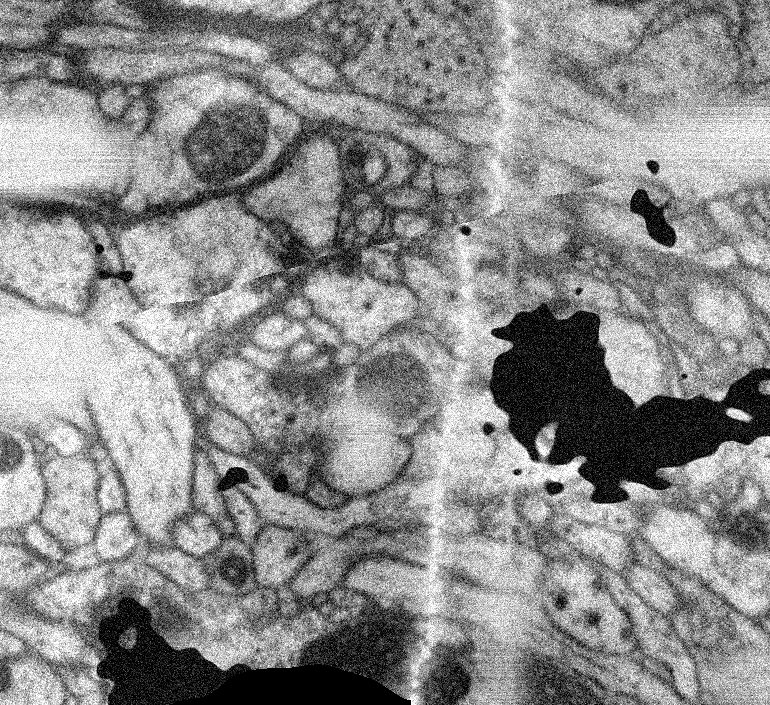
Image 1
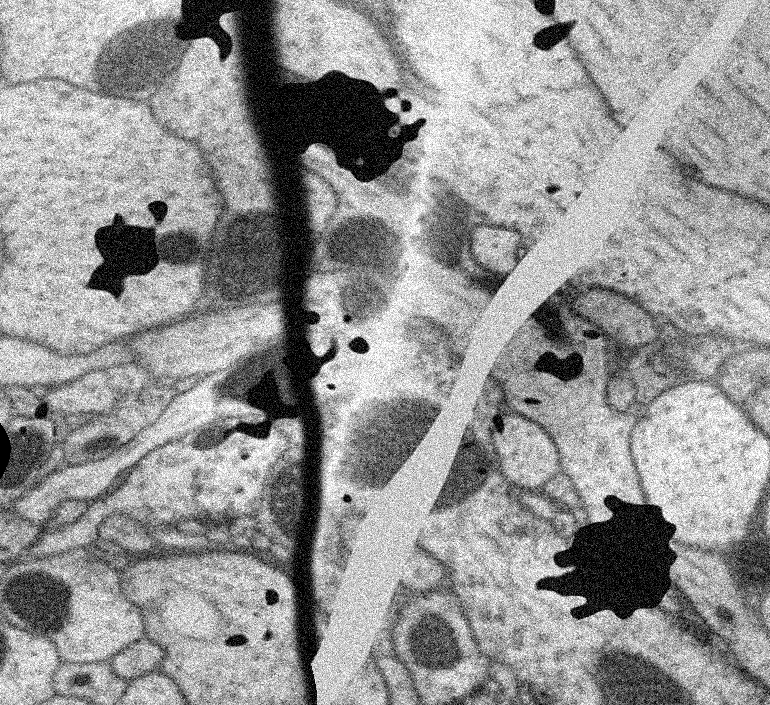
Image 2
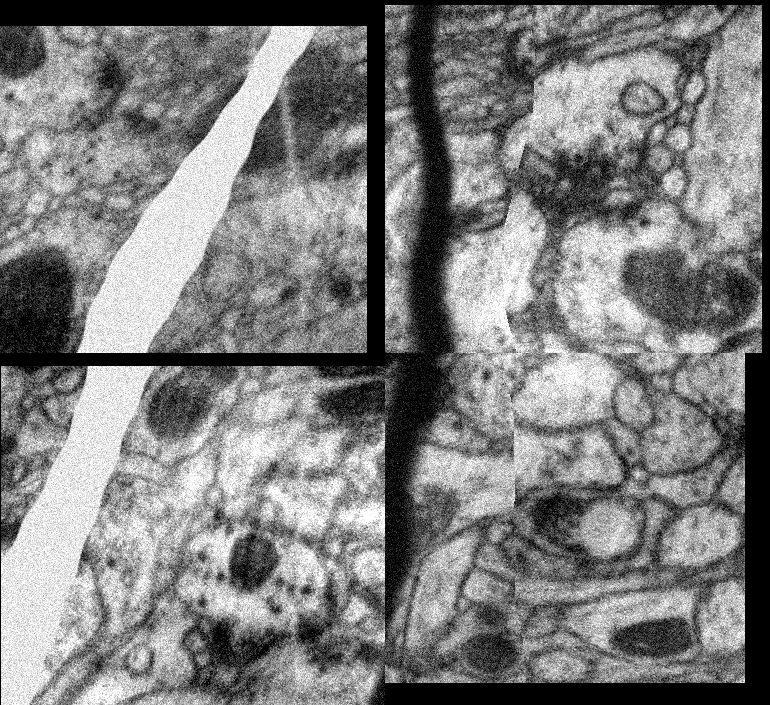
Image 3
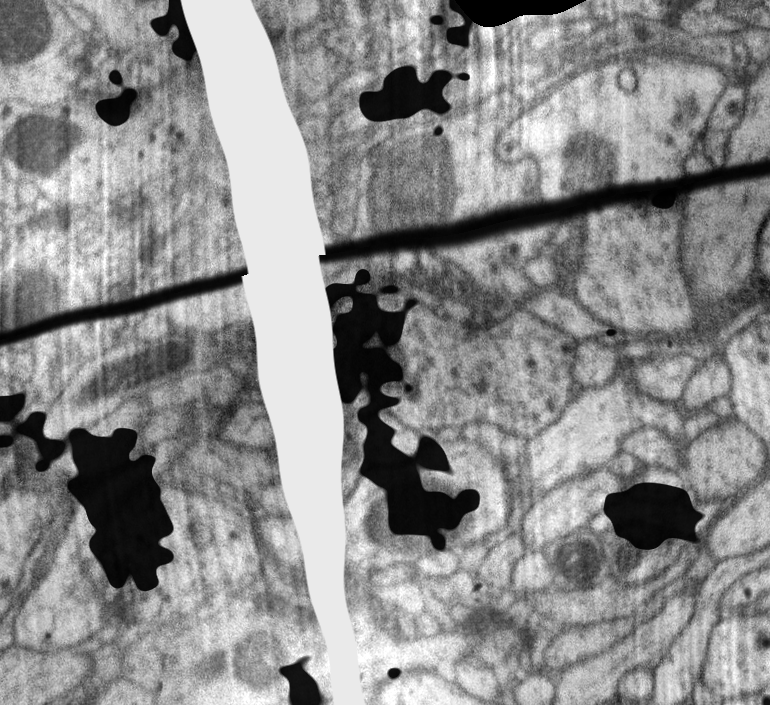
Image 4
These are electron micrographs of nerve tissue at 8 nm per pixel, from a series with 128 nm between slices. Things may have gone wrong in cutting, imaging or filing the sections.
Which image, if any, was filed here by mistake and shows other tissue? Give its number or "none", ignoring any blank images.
2

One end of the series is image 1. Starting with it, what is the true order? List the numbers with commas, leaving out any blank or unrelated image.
1, 4, 3

